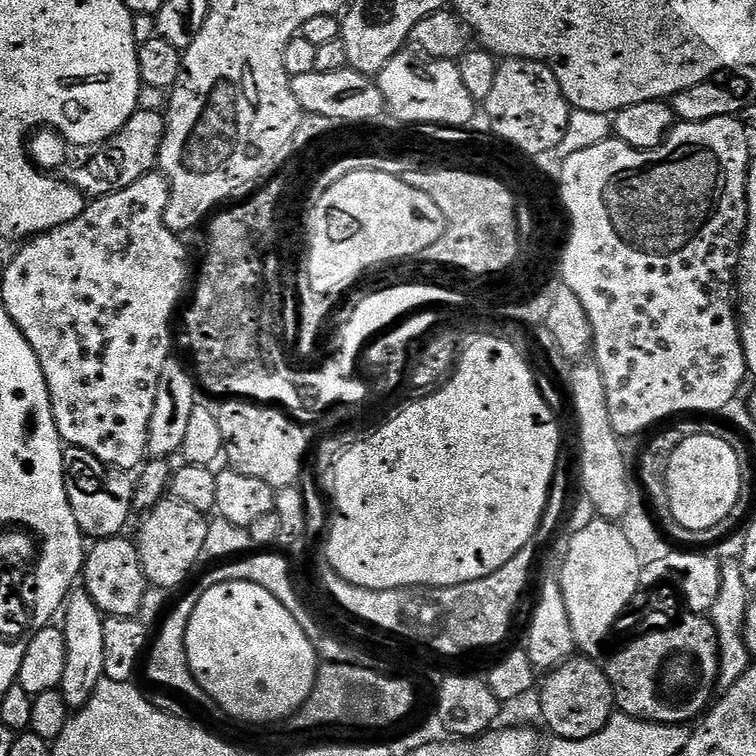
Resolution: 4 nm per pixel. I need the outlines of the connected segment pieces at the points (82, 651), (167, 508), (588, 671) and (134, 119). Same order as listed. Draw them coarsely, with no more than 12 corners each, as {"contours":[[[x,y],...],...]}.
{"contours":[[[83,590],[62,609],[59,692],[86,706],[104,679],[105,615]],[[171,498],[134,543],[149,585],[176,588],[200,564],[210,520]],[[573,658],[543,677],[553,737],[598,734],[614,714],[607,671]],[[137,110],[74,177],[99,198],[160,158],[165,117]]]}

